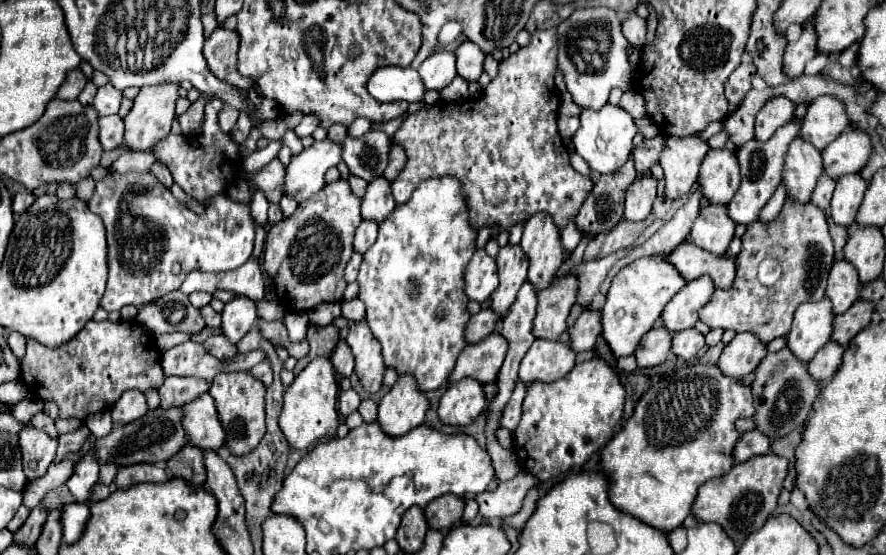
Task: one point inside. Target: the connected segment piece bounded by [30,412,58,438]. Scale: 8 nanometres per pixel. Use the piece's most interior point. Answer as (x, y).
(42, 421)

